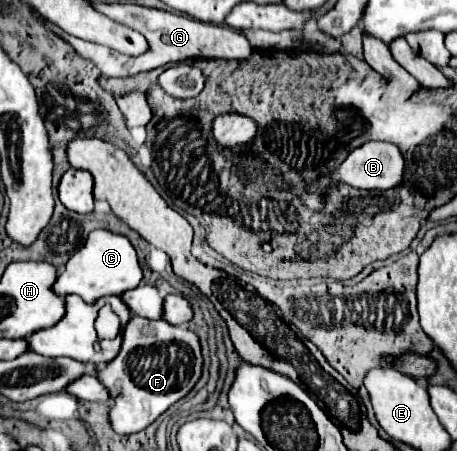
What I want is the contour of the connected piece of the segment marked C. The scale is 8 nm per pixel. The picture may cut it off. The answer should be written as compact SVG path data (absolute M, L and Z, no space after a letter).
M96 229L88 235L84 247L70 257L70 261L66 263L66 271L54 283L54 291L62 297L76 293L86 303L92 303L106 295L122 295L124 291L138 287L140 281L142 269L138 263L136 249L128 241L128 237Z

